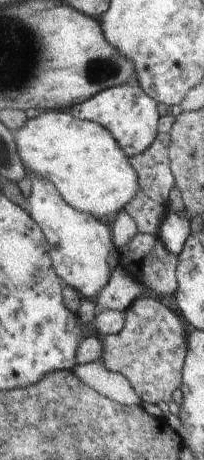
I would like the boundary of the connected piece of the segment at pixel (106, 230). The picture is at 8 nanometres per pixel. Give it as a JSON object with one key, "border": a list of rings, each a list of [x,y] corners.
{"border":[[[28,172],[28,176],[32,185],[28,198],[31,209],[28,212],[40,224],[50,242],[55,270],[64,282],[77,289],[85,299],[96,301],[113,274],[106,261],[112,247],[115,247],[113,231],[92,214],[72,207],[51,181],[31,172]]]}

